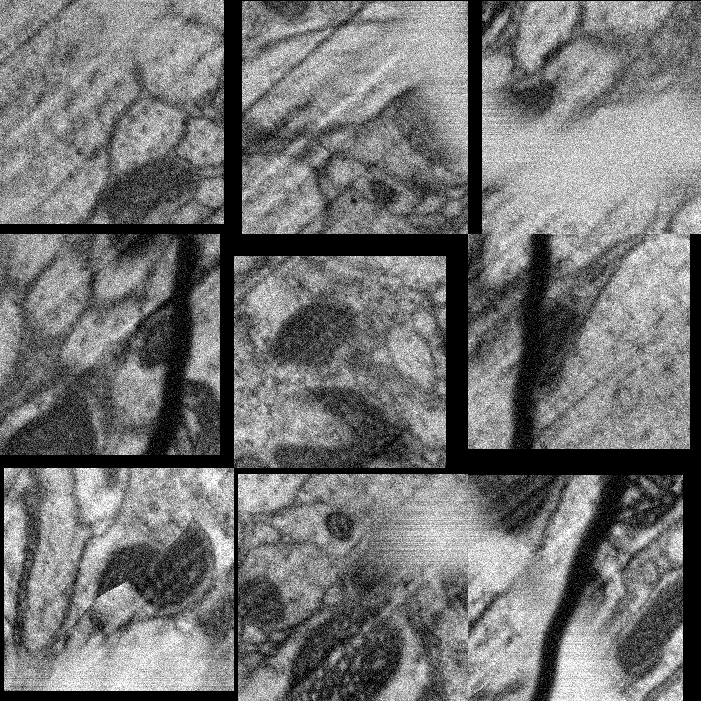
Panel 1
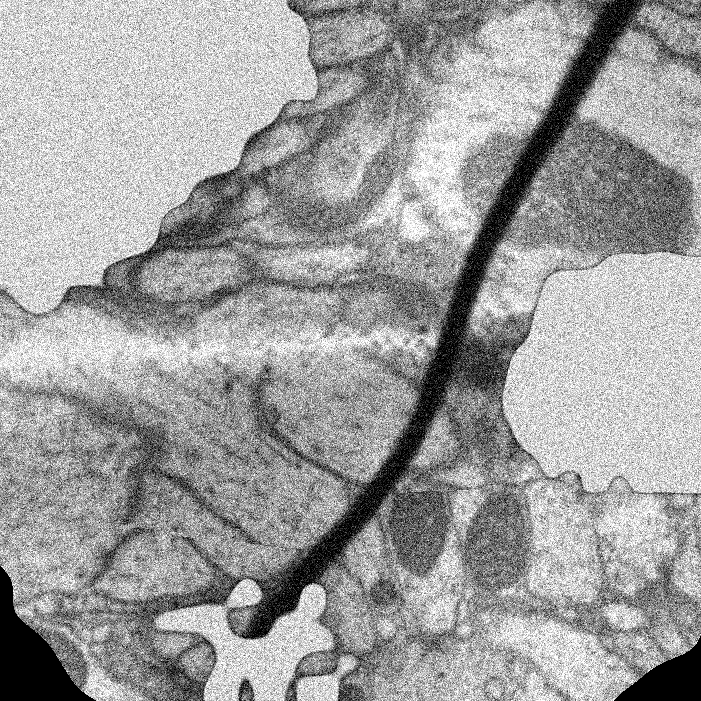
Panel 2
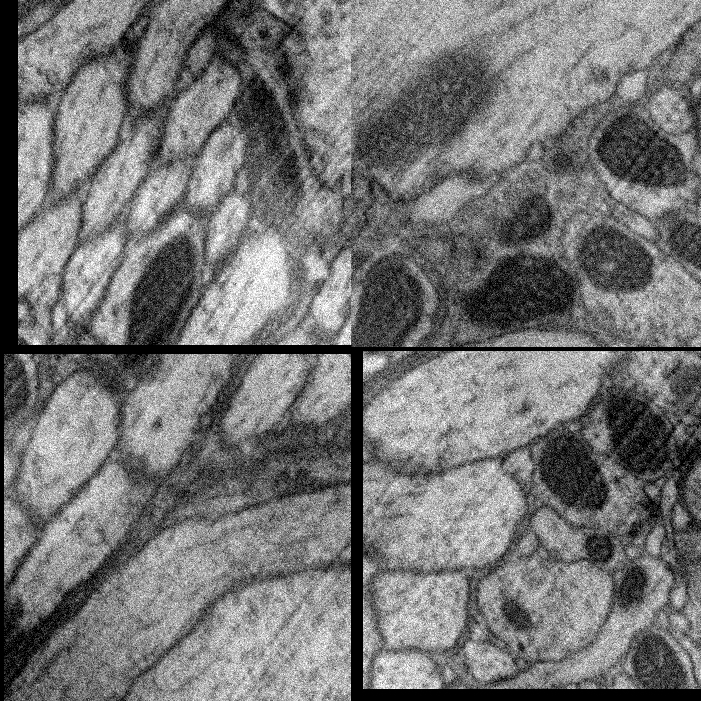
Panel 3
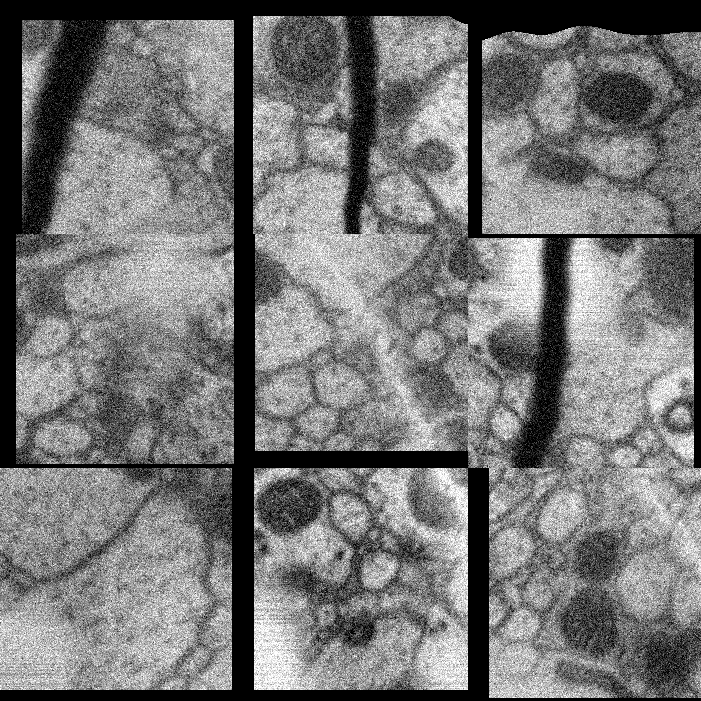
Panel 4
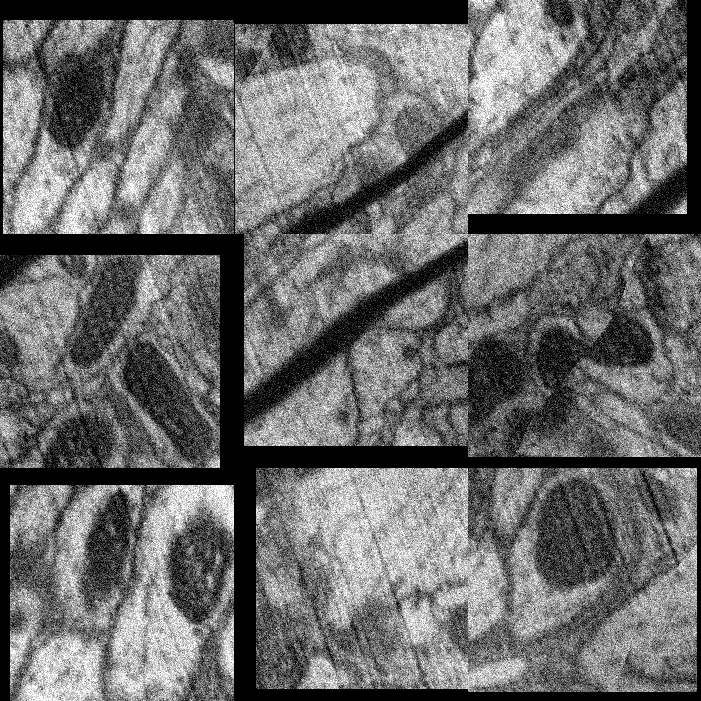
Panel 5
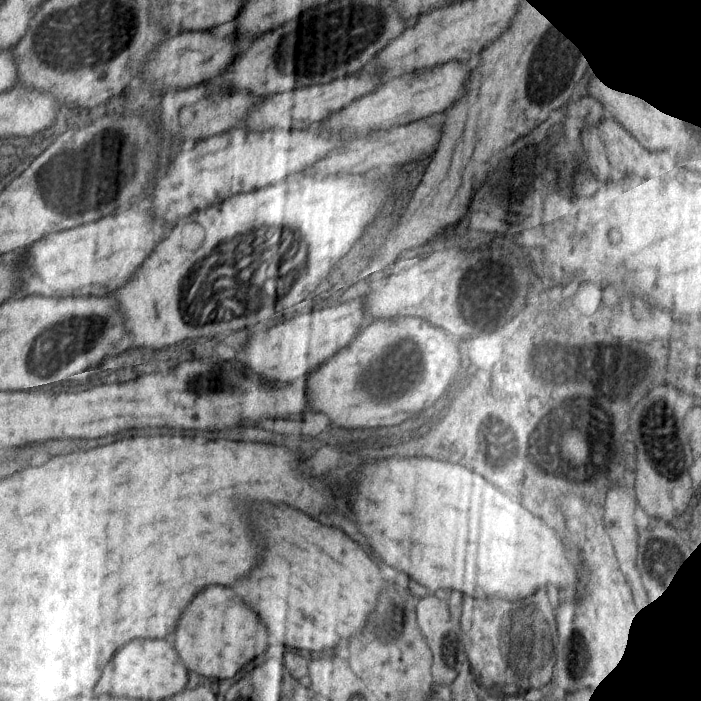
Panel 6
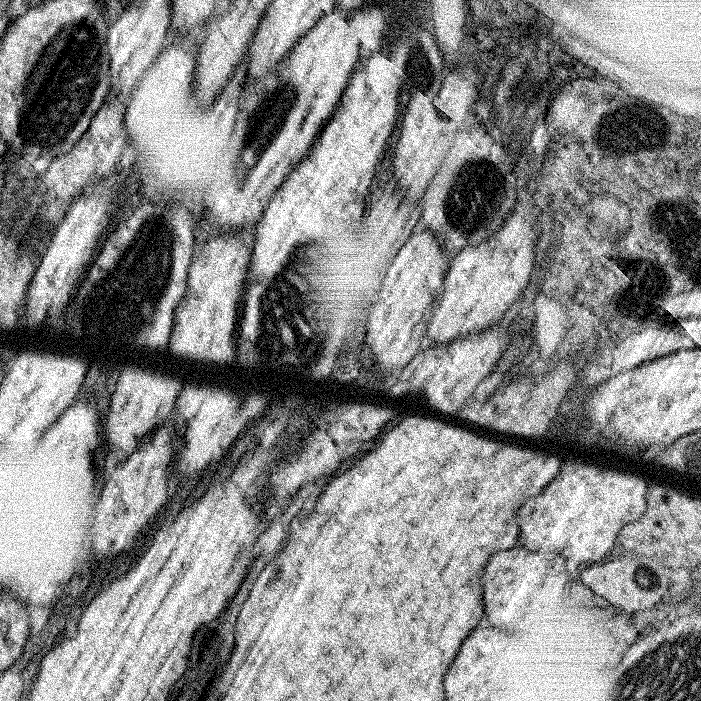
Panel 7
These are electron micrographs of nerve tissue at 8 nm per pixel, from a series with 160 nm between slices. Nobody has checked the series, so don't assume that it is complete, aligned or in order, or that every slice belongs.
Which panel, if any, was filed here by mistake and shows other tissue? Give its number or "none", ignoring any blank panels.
4

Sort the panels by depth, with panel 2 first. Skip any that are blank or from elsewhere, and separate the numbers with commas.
2, 3, 5, 6, 1, 7

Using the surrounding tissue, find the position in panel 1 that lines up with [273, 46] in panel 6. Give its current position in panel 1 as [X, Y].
[89, 282]

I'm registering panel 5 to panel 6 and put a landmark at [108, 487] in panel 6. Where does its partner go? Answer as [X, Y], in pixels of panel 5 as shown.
[253, 335]

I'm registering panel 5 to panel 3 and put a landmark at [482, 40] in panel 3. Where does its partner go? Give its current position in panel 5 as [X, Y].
[413, 496]

